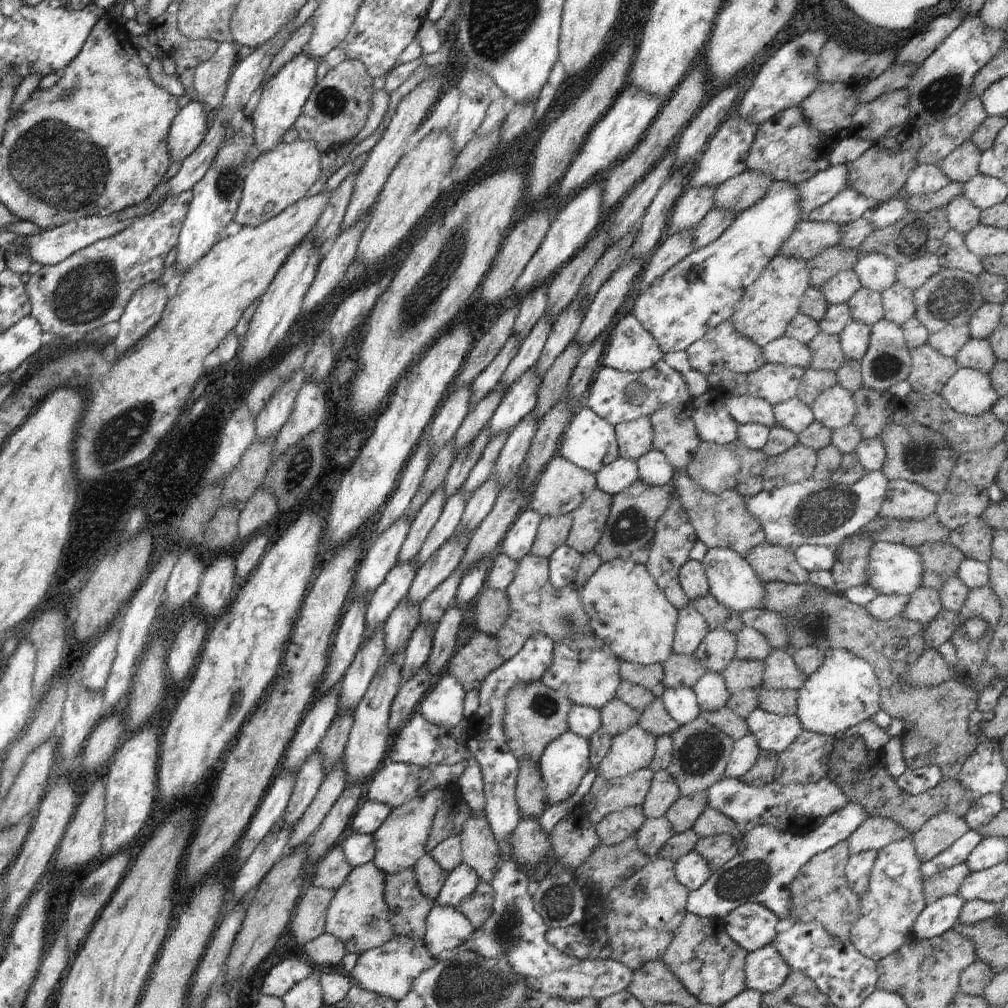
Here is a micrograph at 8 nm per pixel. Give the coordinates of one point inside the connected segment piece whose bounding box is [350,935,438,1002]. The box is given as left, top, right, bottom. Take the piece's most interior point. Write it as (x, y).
(389, 970)

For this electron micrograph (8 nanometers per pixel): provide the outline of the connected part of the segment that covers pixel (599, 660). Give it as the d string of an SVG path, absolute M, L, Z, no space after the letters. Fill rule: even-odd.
M585 635L579 640L556 643L553 646L553 662L540 680L551 690L562 692L573 705L583 705L602 709L608 702L617 699L621 682L619 676L620 660L614 657L609 647L596 635Z

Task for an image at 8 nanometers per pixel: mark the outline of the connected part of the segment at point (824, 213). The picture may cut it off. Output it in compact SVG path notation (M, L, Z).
M849 186L842 190L832 201L810 212L809 221L827 222L848 225L859 220L879 206L878 202L869 200Z

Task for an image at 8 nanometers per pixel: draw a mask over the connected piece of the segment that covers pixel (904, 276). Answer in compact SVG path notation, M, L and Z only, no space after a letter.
M926 254L898 266L896 277L901 286L914 293L941 270L940 260L934 254Z

